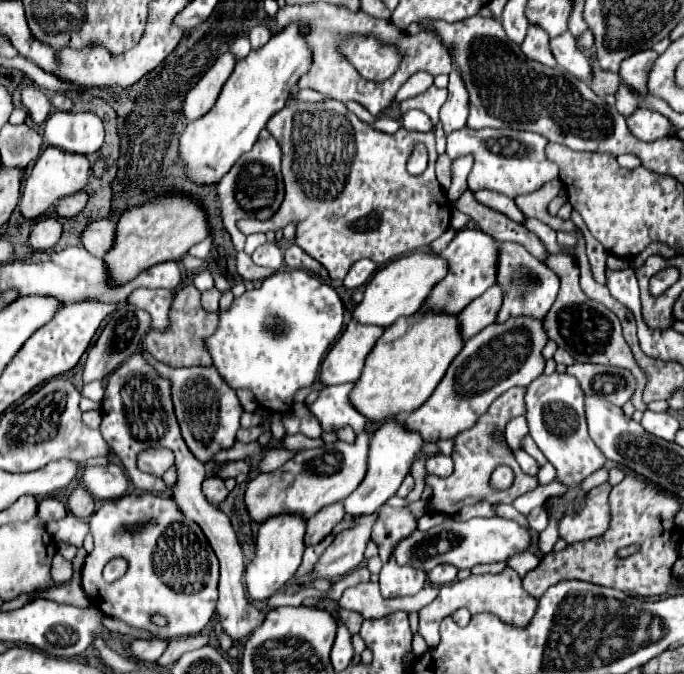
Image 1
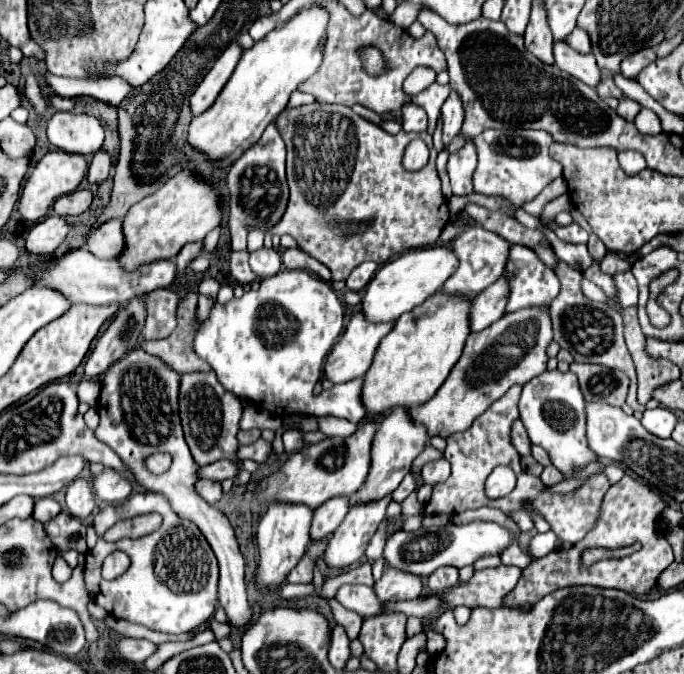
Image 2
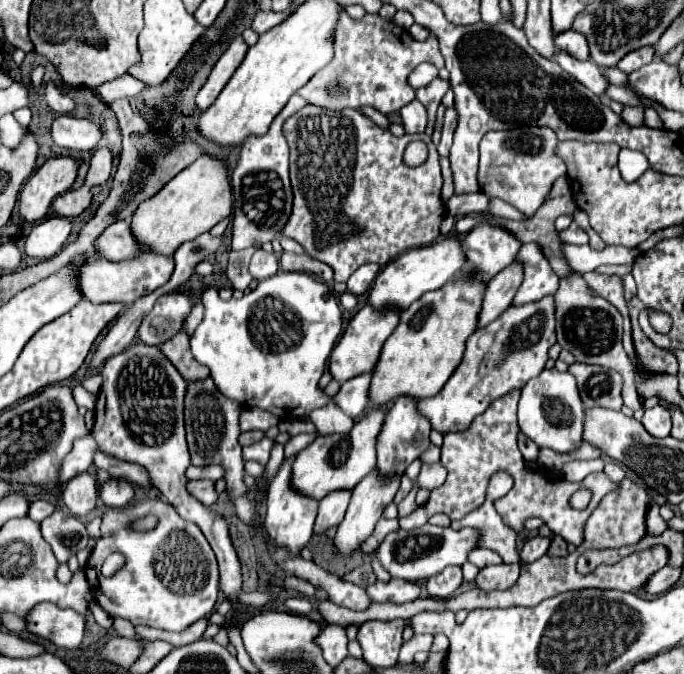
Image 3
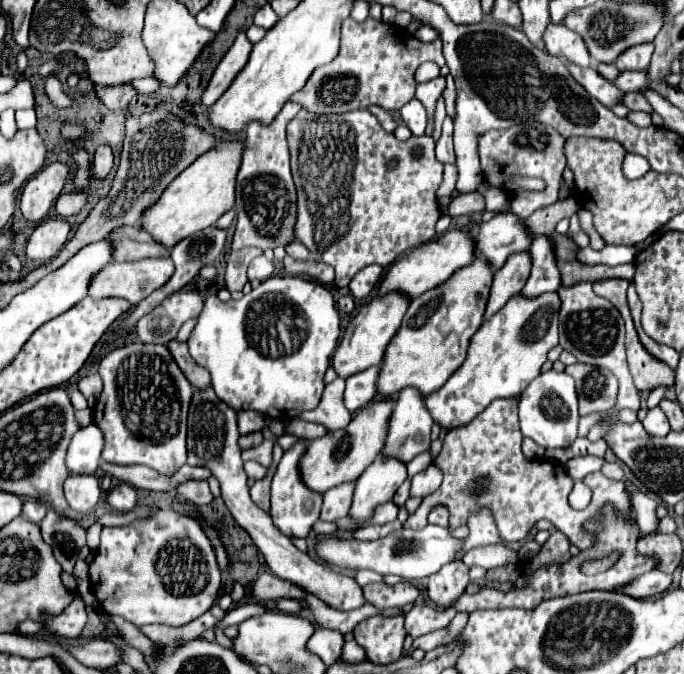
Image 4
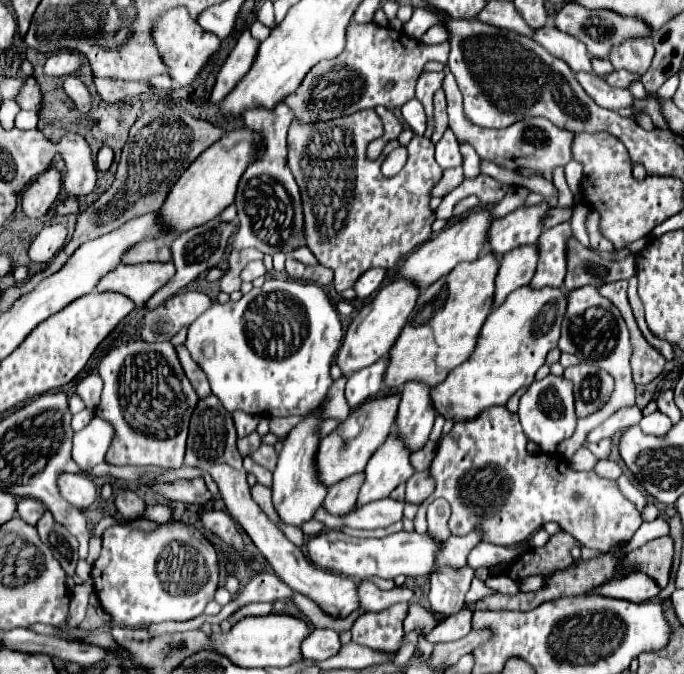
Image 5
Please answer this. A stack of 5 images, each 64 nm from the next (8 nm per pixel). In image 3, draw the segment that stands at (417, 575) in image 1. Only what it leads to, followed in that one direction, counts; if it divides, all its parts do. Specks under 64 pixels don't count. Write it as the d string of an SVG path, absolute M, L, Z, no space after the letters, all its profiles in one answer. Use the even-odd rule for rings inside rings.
M392 578L390 582L374 582L366 588L368 596L372 602L392 602L392 604L404 604L404 602L412 602L420 596L420 586L416 582L408 582L408 580L398 580Z

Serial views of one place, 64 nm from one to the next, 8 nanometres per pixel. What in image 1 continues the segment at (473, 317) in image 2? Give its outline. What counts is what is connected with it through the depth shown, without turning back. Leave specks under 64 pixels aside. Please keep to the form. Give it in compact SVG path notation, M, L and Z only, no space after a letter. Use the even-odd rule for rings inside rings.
M494 284L488 288L482 296L472 300L462 312L460 312L460 324L462 324L462 338L470 338L478 334L482 328L496 322L500 306L502 306L502 290L500 284Z

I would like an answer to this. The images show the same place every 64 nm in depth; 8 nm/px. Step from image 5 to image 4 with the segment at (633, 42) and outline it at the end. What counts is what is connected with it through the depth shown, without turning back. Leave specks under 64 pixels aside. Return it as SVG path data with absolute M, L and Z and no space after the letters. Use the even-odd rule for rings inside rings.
M638 44L626 48L618 58L616 66L618 70L646 70L650 64L650 56L654 52L654 44Z

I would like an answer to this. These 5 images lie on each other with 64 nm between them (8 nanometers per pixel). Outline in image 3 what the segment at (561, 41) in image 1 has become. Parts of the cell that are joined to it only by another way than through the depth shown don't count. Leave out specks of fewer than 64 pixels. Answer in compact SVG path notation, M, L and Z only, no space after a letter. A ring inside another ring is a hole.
M558 52L556 62L572 76L576 78L580 84L584 84L590 92L594 92L596 96L604 96L608 90L608 82L604 78L604 74L600 72L600 68L594 62L578 62L576 58L572 58L568 52Z

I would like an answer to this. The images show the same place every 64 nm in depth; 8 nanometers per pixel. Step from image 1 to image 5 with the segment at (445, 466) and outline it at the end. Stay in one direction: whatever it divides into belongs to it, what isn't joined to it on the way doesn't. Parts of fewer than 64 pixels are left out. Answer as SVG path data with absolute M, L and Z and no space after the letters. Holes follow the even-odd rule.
M416 472L408 482L406 482L406 502L410 504L422 504L430 494L432 494L432 476L426 472Z

